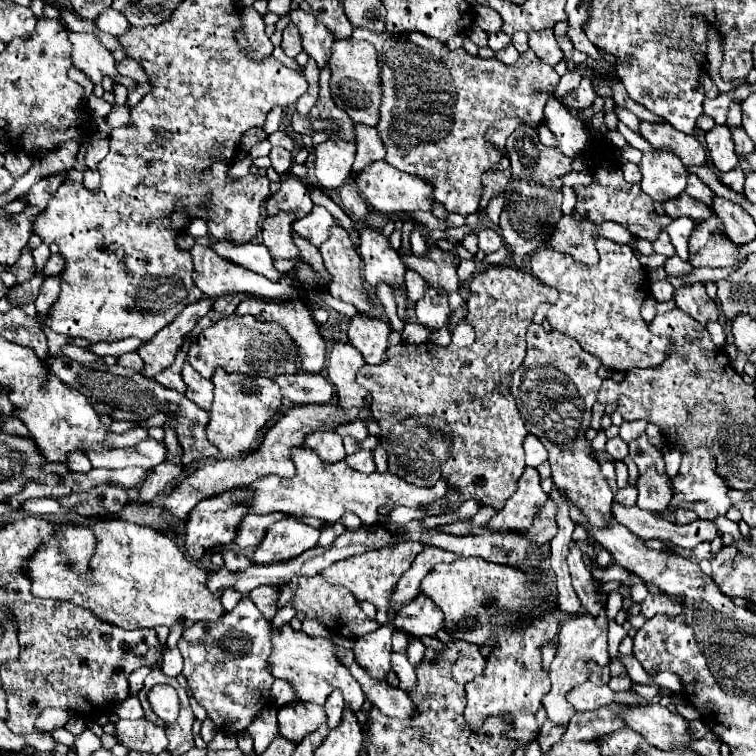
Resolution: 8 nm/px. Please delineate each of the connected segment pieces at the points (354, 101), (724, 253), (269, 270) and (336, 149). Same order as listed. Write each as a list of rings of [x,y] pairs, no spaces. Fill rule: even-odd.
[[[335,40],[331,58],[331,96],[335,106],[345,110],[353,122],[365,122],[375,126],[377,108],[379,108],[379,66],[377,66],[377,50],[369,42],[361,40]]]
[[[711,216],[693,230],[689,240],[689,262],[697,268],[739,266],[739,244],[725,234],[723,222],[717,216]]]
[[[213,238],[209,248],[213,248],[221,258],[235,262],[239,266],[245,266],[253,272],[259,272],[271,280],[283,276],[273,268],[273,258],[267,250],[267,246],[263,246],[263,244],[253,244],[253,242],[237,244],[231,238]]]
[[[329,138],[313,148],[315,176],[323,188],[339,188],[351,174],[355,160],[355,144],[341,138]]]

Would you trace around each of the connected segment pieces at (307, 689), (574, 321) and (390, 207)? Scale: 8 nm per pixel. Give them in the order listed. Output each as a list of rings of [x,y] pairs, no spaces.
[[[289,624],[281,628],[281,632],[273,632],[273,652],[271,652],[271,672],[275,678],[289,680],[297,696],[305,702],[313,702],[323,706],[327,702],[329,694],[339,688],[345,706],[351,708],[355,714],[361,710],[363,704],[363,690],[359,682],[351,676],[349,668],[339,660],[337,656],[337,644],[331,642],[331,638],[311,638],[305,632],[295,632]]]
[[[599,238],[597,240],[597,252],[599,252],[601,260],[595,266],[577,262],[571,256],[559,254],[557,250],[551,250],[551,248],[537,250],[529,258],[531,274],[539,282],[559,290],[559,300],[549,308],[547,322],[551,324],[553,330],[575,338],[585,352],[597,356],[601,360],[601,364],[611,372],[627,372],[627,370],[631,370],[635,366],[639,366],[639,368],[659,366],[663,362],[663,358],[665,358],[665,350],[669,348],[669,342],[665,338],[653,336],[649,332],[645,320],[641,318],[641,304],[649,296],[649,274],[647,274],[647,270],[641,266],[641,262],[637,260],[637,256],[631,252],[629,246],[617,244],[613,240]]]
[[[373,162],[371,166],[367,166],[359,178],[359,192],[361,196],[379,212],[395,212],[395,214],[403,214],[403,212],[413,212],[413,210],[433,210],[435,206],[435,186],[425,180],[425,178],[417,178],[413,174],[395,170],[393,166],[387,166],[387,162]]]

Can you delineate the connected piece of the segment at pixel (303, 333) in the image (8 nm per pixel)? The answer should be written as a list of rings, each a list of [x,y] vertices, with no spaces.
[[[251,298],[251,306],[247,300],[247,314],[253,314],[257,320],[261,322],[277,322],[295,342],[297,346],[297,356],[299,356],[299,372],[305,374],[321,374],[325,368],[325,338],[319,332],[319,326],[315,324],[309,308],[305,306],[303,300],[291,300],[291,302],[263,302],[263,300],[255,300]]]

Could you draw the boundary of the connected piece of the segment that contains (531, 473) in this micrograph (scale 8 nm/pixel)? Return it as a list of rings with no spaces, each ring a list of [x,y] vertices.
[[[525,468],[517,492],[507,500],[505,508],[487,522],[485,532],[507,534],[509,530],[527,530],[533,526],[533,518],[545,502],[547,494],[541,490],[539,472],[535,468]]]

